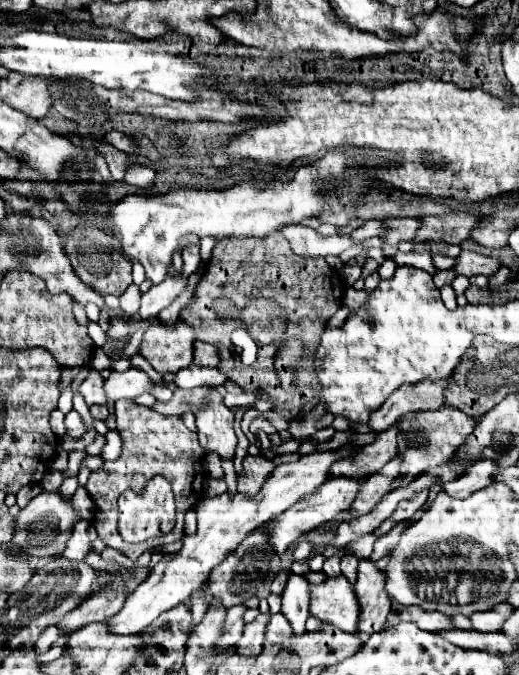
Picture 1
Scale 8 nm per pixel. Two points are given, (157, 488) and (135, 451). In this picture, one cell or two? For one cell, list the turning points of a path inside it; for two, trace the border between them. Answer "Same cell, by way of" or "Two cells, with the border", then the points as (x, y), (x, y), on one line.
Two cells, with the border (126, 490), (133, 490), (133, 492), (141, 495), (144, 492), (146, 483), (150, 479), (163, 477), (171, 483), (174, 499), (176, 500), (176, 509)

